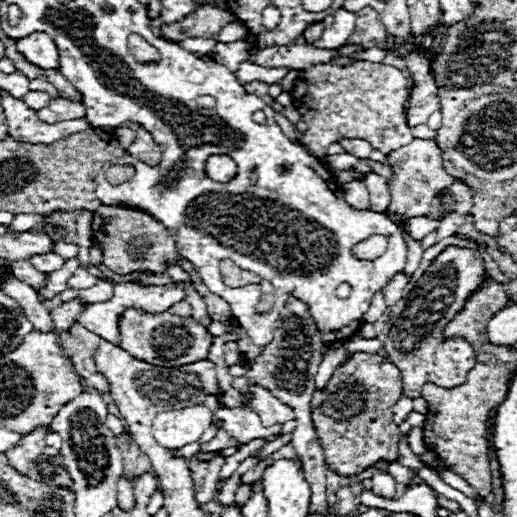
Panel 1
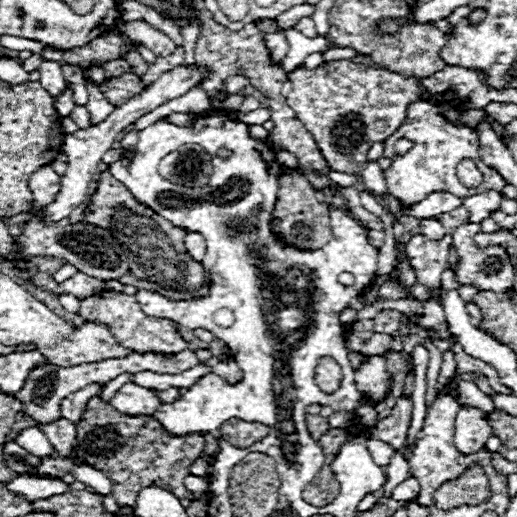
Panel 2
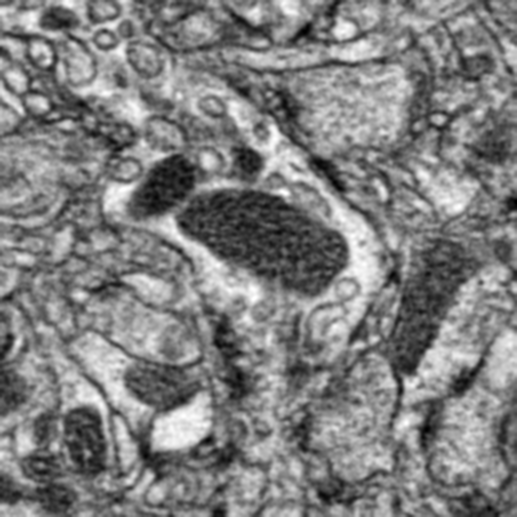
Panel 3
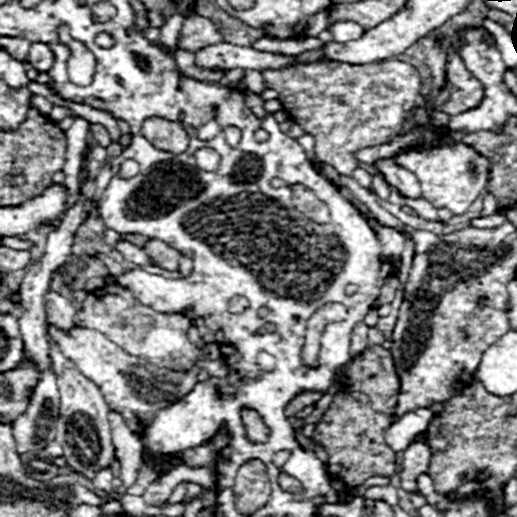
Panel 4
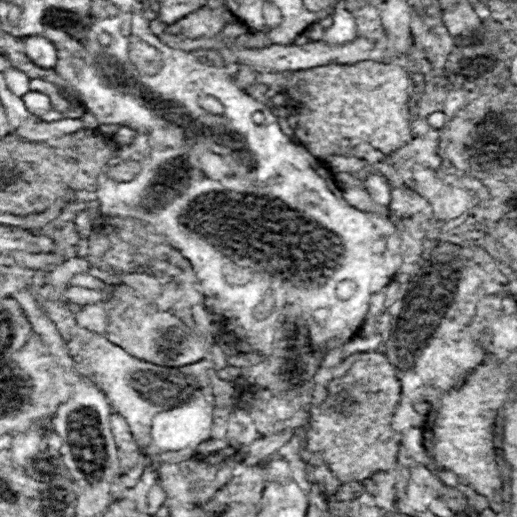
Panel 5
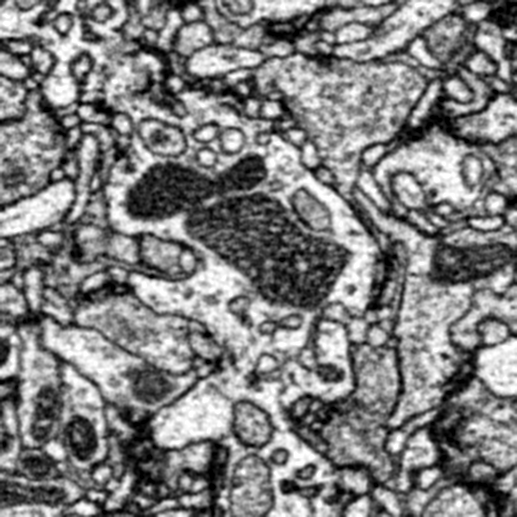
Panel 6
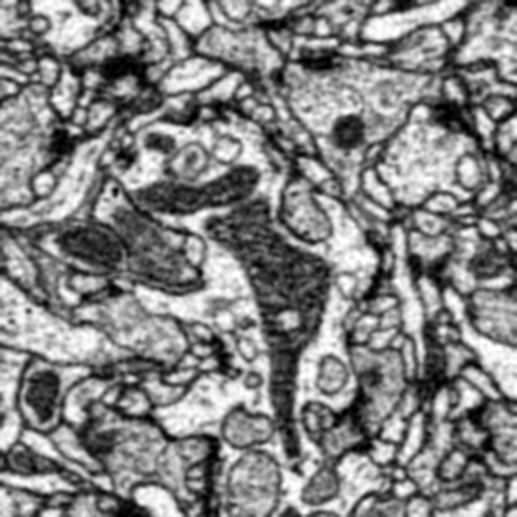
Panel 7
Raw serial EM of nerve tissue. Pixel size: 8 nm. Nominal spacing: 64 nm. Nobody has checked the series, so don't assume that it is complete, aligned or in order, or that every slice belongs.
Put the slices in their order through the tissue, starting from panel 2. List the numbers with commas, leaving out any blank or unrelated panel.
2, 7, 6, 4, 3, 5, 1

